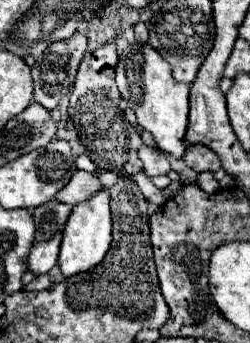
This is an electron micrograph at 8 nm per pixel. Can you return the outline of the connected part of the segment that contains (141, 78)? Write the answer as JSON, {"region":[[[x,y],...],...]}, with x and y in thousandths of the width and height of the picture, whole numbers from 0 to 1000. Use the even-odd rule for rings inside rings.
{"region":[[[468,111],[460,128],[476,157],[476,187],[460,198],[468,251],[492,292],[508,292],[508,303],[540,321],[548,362],[612,391],[644,443],[732,461],[748,443],[740,391],[756,362],[756,251],[692,233],[684,192],[596,128],[516,128],[500,111]]]}

